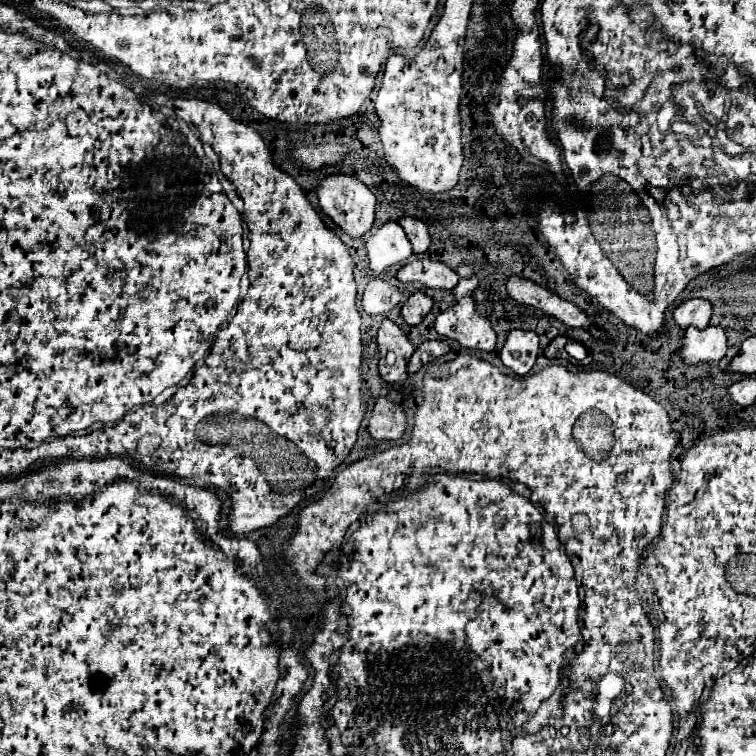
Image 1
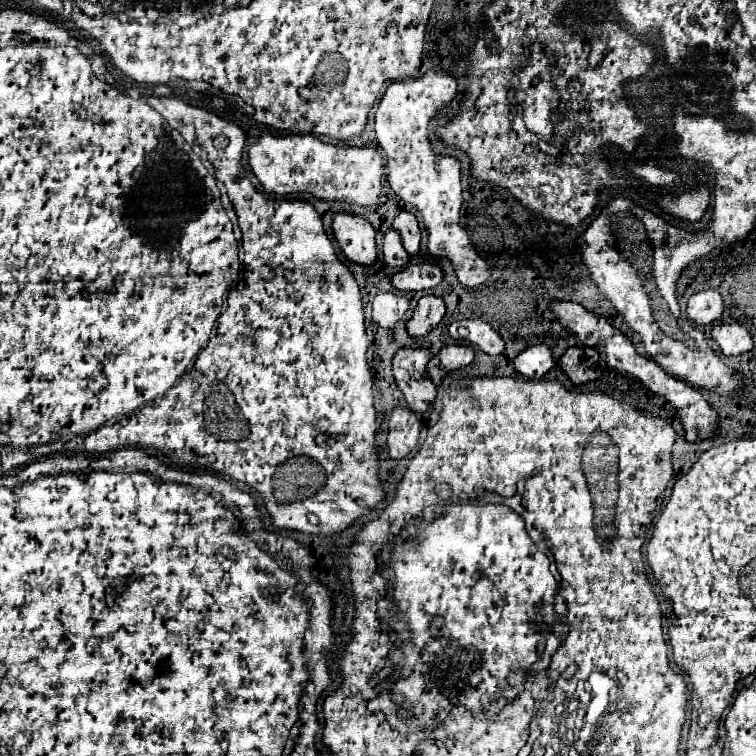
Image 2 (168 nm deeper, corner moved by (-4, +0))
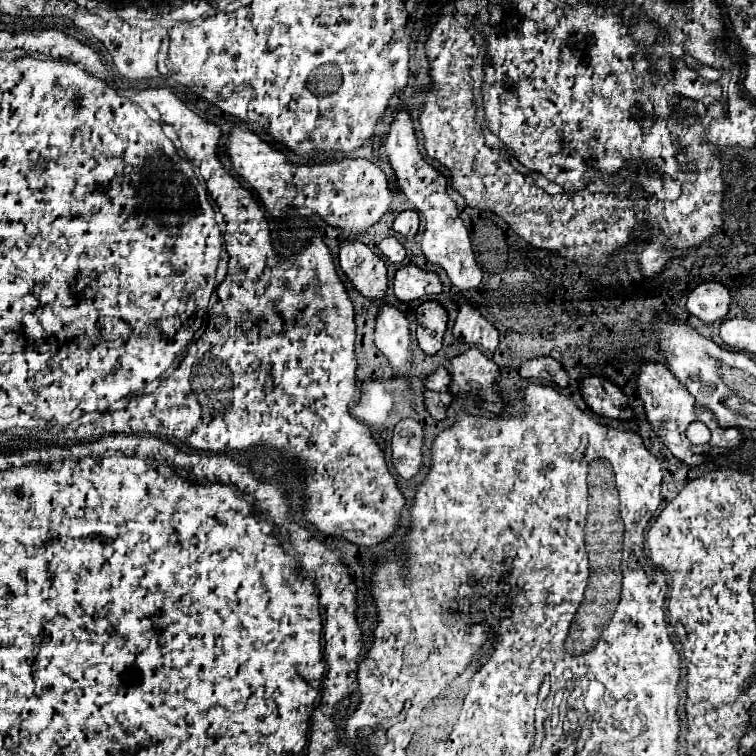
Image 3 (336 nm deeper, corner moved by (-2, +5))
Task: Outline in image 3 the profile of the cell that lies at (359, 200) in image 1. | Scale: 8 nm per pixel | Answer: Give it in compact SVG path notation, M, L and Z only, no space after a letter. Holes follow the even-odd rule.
M342 240L340 266L366 298L378 300L386 294L386 264L364 242Z

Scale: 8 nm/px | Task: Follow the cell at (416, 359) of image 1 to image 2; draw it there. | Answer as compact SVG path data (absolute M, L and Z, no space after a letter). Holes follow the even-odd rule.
M448 345L442 347L442 351L430 361L428 371L430 377L438 383L438 371L454 371L454 369L464 369L468 365L474 365L474 349L472 347L462 347L462 345Z

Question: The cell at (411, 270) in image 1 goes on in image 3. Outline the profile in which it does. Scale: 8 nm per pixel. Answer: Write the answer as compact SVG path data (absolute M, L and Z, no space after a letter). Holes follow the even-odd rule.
M408 264L396 270L394 274L394 296L400 302L418 300L424 296L434 296L442 292L442 282L436 272Z

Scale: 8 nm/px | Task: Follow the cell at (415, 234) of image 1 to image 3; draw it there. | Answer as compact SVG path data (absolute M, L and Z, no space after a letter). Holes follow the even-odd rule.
M414 210L400 212L394 220L394 232L404 240L414 238L418 232L418 212L414 212Z

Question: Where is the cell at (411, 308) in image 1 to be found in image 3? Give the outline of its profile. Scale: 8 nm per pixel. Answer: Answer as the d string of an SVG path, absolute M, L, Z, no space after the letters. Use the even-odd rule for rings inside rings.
M426 300L416 310L416 342L426 354L434 354L442 346L448 314L436 300Z

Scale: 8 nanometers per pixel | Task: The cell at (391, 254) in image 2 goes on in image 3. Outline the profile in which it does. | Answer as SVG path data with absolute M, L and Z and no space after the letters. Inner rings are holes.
M388 236L388 238L384 238L380 244L378 244L378 248L380 248L380 252L390 260L390 262L402 262L404 258L406 258L406 250L404 250L404 246L394 238L394 236Z

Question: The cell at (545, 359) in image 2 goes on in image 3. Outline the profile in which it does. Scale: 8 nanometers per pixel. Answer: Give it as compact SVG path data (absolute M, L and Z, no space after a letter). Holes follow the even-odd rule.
M540 356L540 358L532 358L524 362L520 368L520 376L522 378L544 378L560 386L568 386L568 374L564 372L562 364L550 356Z

